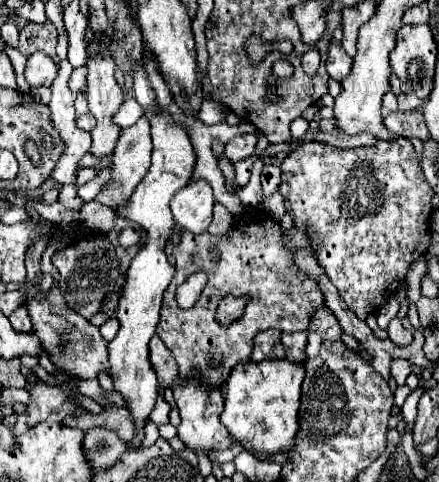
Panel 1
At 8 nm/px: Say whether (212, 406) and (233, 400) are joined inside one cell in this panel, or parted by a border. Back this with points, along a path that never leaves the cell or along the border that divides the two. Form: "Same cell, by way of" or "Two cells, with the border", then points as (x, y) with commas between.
Two cells, with the border (222, 391), (224, 398), (224, 410), (221, 414), (222, 425), (228, 429), (228, 433), (237, 442), (241, 443), (241, 446)

